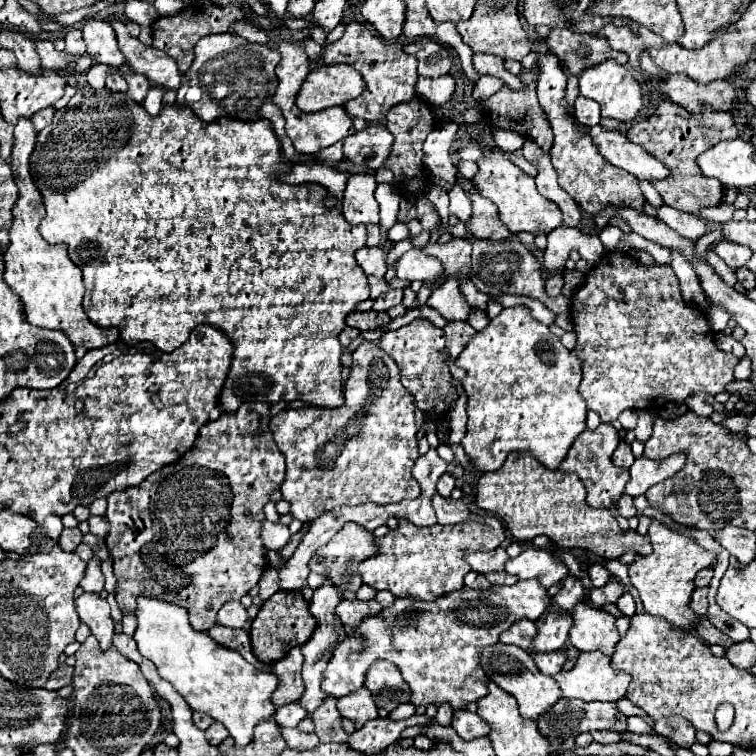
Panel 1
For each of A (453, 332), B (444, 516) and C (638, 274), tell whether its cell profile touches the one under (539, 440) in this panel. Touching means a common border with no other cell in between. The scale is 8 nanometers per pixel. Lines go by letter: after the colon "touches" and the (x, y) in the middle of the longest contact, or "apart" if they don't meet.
A: touches (465, 346)
B: apart
C: touches (581, 380)

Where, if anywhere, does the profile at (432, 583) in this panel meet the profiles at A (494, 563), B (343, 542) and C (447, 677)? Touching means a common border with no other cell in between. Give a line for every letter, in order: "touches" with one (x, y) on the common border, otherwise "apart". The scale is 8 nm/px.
A: touches (476, 550)
B: touches (366, 559)
C: touches (427, 600)

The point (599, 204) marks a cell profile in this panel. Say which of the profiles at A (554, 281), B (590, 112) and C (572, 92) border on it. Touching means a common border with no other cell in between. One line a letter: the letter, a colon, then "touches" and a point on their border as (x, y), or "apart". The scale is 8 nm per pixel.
A: apart
B: touches (574, 116)
C: touches (565, 92)

